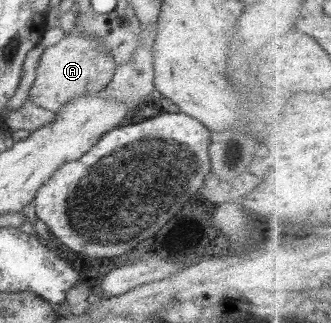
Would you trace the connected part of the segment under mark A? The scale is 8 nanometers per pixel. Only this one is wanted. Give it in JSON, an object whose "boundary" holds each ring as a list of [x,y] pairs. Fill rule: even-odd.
{"boundary":[[[73,33],[44,50],[32,88],[28,90],[28,98],[34,105],[56,114],[64,104],[80,96],[94,96],[107,88],[115,75],[116,67],[110,52],[100,46],[98,36],[92,38]]]}

